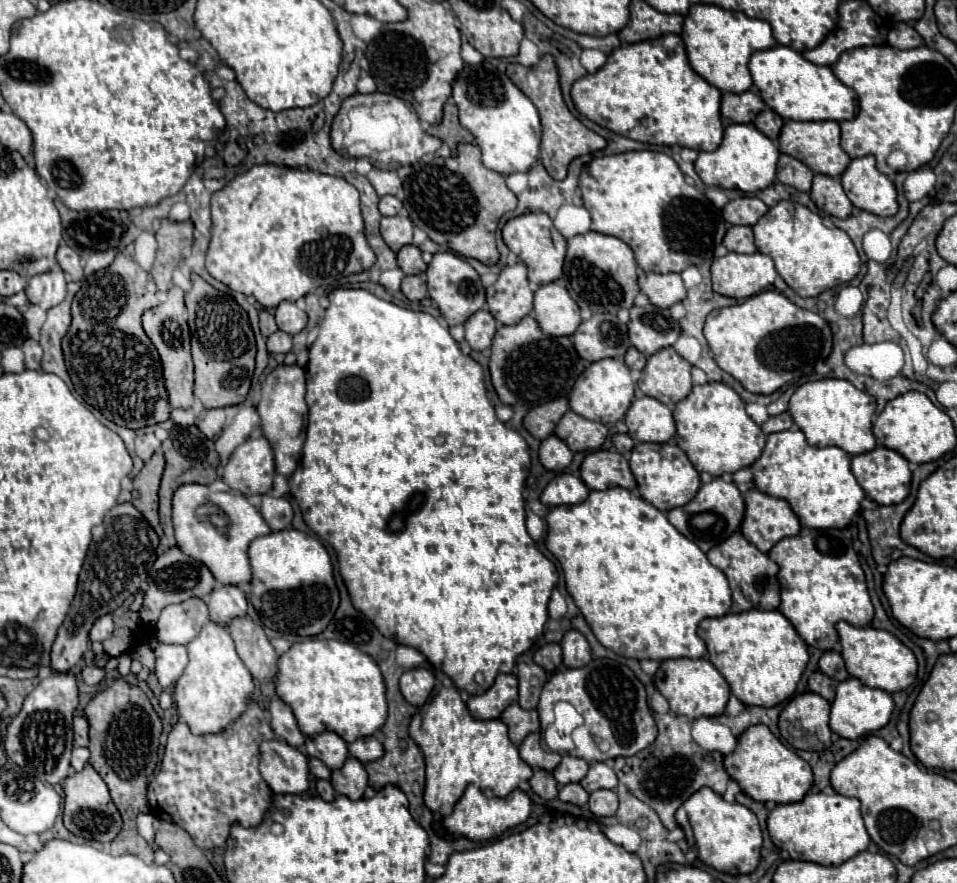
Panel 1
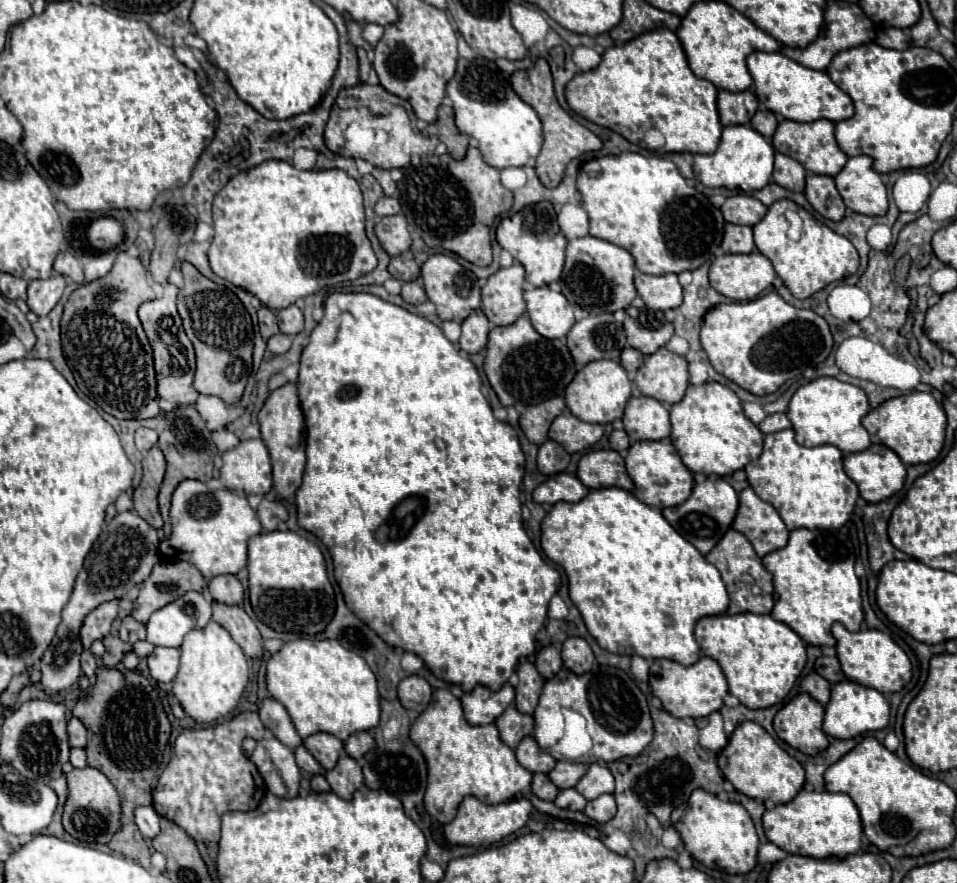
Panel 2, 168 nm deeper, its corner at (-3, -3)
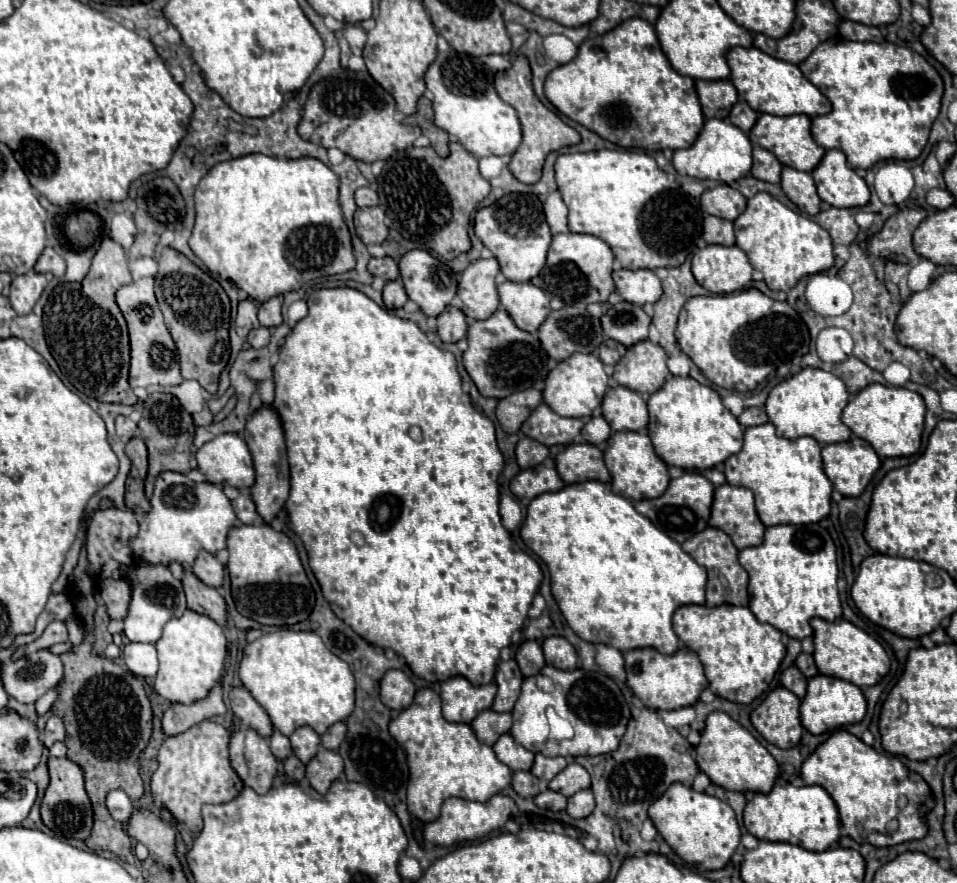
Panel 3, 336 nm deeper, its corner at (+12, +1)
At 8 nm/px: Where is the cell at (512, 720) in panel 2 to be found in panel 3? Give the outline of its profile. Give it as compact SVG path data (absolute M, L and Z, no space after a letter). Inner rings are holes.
M484 710L470 722L470 728L474 730L476 738L488 746L492 746L498 740L498 736L510 732L510 726L512 726L512 716L508 712L500 714L494 710Z

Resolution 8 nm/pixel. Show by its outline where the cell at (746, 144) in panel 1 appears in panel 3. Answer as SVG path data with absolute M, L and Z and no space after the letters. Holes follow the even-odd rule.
M712 118L704 122L704 128L700 130L696 142L690 148L682 148L682 150L674 152L672 164L674 164L676 172L682 176L692 176L692 178L700 178L700 180L710 178L710 180L720 180L720 182L732 184L732 182L740 180L744 174L748 174L752 168L752 142L734 124Z

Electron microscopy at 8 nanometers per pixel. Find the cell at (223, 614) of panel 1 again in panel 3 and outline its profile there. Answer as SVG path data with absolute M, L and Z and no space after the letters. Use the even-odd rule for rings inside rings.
M200 552L194 566L192 566L192 572L208 586L222 586L222 580L224 580L224 566L216 560L214 554L210 552Z

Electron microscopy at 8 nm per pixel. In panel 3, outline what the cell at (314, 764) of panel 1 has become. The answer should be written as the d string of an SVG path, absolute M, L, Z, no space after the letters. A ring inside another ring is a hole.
M274 730L274 734L270 736L270 748L272 748L272 754L276 758L280 758L280 760L284 760L284 758L288 758L292 754L290 740L284 734L280 734L278 730Z

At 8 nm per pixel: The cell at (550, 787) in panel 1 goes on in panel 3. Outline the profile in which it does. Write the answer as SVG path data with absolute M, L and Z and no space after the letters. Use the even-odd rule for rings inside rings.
M516 772L512 776L512 788L516 790L518 796L532 798L532 796L536 796L540 792L540 782L530 772Z

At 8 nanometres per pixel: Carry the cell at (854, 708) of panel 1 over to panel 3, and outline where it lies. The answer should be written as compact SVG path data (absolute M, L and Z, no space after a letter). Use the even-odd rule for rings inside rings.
M816 674L814 678L808 680L808 692L800 704L800 724L810 734L824 734L840 726L856 724L864 718L864 714L866 714L866 698L862 690L852 682L824 676L824 674Z

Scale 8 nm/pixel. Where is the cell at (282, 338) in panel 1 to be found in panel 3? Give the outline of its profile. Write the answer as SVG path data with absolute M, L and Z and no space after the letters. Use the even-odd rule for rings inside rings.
M264 326L254 328L254 330L248 334L248 344L250 344L252 348L264 348L264 346L268 346L268 342L270 342L270 330L264 328Z

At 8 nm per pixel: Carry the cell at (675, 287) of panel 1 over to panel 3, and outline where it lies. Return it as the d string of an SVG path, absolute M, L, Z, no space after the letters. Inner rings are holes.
M614 270L612 274L616 292L622 296L622 300L628 300L632 304L644 306L646 302L656 302L662 296L662 284L654 270Z

